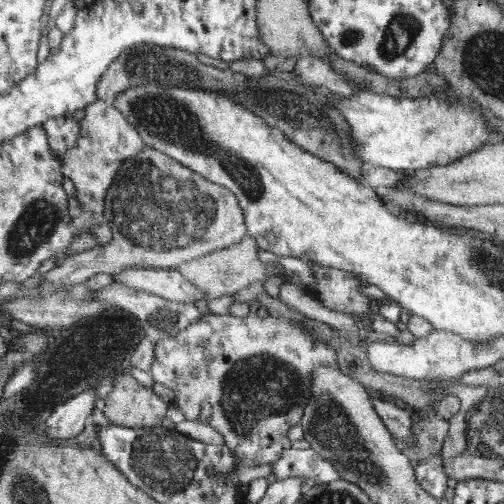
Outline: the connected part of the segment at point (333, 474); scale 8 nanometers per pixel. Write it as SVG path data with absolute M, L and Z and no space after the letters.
M290 447L276 462L270 463L277 480L286 478L313 478L318 483L328 483L341 478L340 473L323 456L312 448Z

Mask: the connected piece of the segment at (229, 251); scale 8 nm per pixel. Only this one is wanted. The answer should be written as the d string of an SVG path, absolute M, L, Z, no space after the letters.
M245 236L238 244L219 251L212 251L210 255L204 255L196 260L180 263L180 266L171 269L175 269L183 277L187 277L189 281L203 289L208 294L208 298L220 298L226 292L238 292L238 290L250 286L252 282L268 278L270 274L272 274L272 277L274 276L278 262L266 263L260 261L258 249L256 240L252 236Z

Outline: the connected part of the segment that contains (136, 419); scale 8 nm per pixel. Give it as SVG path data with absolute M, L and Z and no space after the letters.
M121 373L114 377L114 387L101 406L116 426L155 427L167 416L169 404L159 390L141 386L130 373Z

